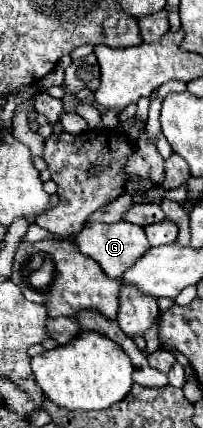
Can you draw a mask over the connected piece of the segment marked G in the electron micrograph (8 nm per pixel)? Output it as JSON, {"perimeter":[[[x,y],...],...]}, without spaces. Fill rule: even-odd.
{"perimeter":[[[118,221],[118,223],[112,223],[112,225],[90,223],[76,235],[74,241],[76,241],[78,249],[84,255],[92,257],[102,267],[102,271],[112,279],[120,279],[122,273],[130,267],[130,263],[134,263],[134,259],[142,257],[150,249],[150,243],[144,235],[144,229],[134,225],[134,223],[128,223],[128,221]]]}

